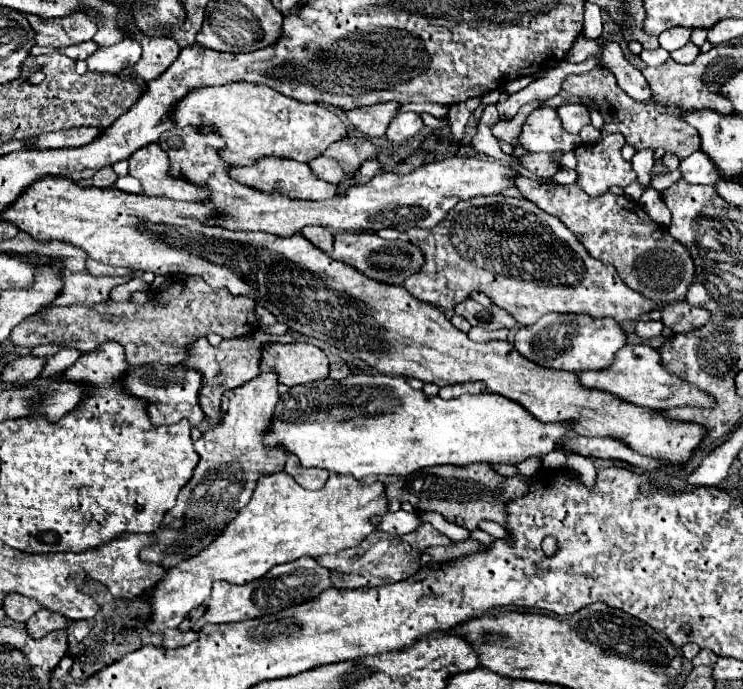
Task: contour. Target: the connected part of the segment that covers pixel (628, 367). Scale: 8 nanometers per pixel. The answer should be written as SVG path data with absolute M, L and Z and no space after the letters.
M625 344L617 354L609 368L603 370L585 370L579 372L579 384L589 390L601 390L609 392L625 402L637 404L641 408L659 410L659 408L675 408L675 406L713 406L715 400L707 392L697 390L697 386L685 384L683 380L677 380L675 376L669 376L661 364L661 356L655 348L647 344Z

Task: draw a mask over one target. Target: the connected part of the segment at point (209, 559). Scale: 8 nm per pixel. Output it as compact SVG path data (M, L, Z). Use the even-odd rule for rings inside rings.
M287 472L263 476L255 486L253 500L241 516L229 522L221 536L197 556L171 568L169 574L151 590L153 624L149 624L149 630L165 632L167 628L177 628L193 608L209 598L215 580L247 584L261 578L281 562L293 562L301 556L319 558L323 554L359 546L361 540L377 530L373 518L385 516L387 512L389 500L385 498L383 482L363 484L351 474L333 474L323 488L307 490Z

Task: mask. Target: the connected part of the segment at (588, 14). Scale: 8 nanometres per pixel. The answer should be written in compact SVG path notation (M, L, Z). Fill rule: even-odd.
M585 2L585 24L583 24L583 34L587 38L597 40L603 32L603 24L601 24L601 8L597 4Z

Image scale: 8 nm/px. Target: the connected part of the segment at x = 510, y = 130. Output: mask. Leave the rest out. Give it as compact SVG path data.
M535 102L535 104L529 104L529 106L525 104L525 108L521 108L521 114L517 114L511 122L501 120L499 124L495 124L493 134L495 134L497 138L503 138L505 142L509 142L509 144L513 146L515 140L517 140L517 136L519 136L519 132L521 132L521 126L523 126L523 122L525 122L525 118L527 118L527 112L529 112L529 110L535 110L539 104L541 104L541 102Z

